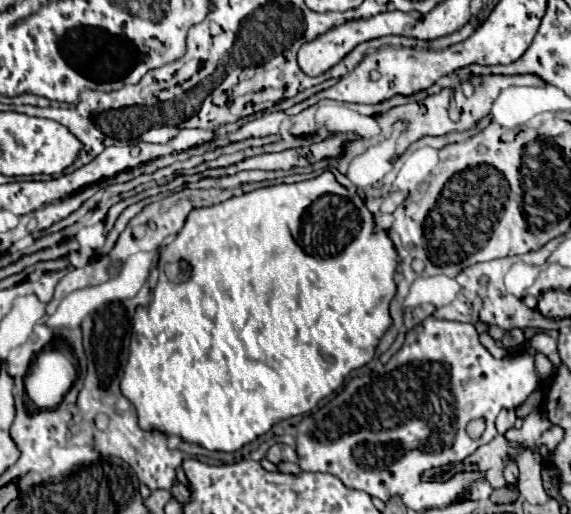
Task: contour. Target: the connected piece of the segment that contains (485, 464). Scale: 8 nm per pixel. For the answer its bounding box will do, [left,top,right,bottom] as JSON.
[463,434,523,488]

